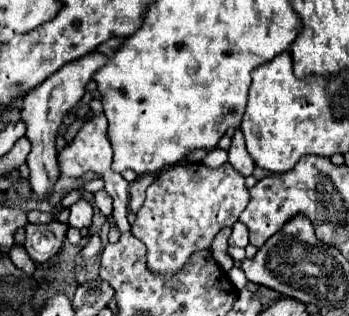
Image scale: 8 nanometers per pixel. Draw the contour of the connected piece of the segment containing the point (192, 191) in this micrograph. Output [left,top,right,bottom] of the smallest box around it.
[131,162,249,276]

